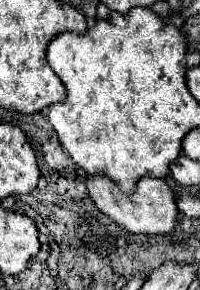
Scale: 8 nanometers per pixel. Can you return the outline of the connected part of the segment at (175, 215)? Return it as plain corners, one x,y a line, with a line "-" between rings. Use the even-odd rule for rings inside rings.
88,177
88,193
94,199
96,207
112,217
118,225
122,225
126,231
130,233
144,233
144,235
166,235
172,233
176,229
176,225
180,223
180,211
176,207
176,197
172,193
172,189
168,187
168,183
164,179
152,179
152,177
142,177
136,185
136,193
134,195
124,195
122,191
118,191
116,183
110,179
102,179
102,177

